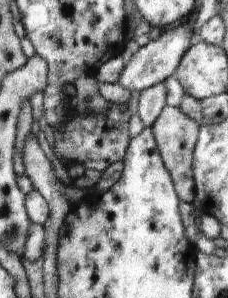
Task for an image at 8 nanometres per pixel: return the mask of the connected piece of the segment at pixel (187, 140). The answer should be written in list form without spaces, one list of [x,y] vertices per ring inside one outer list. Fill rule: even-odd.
[[[164,105],[160,116],[156,118],[151,127],[154,140],[156,140],[156,146],[158,146],[158,152],[160,152],[160,158],[162,158],[164,168],[168,170],[168,174],[172,178],[174,190],[176,190],[178,198],[182,202],[192,203],[197,195],[193,177],[193,150],[201,126],[197,121],[188,118],[178,107]]]

